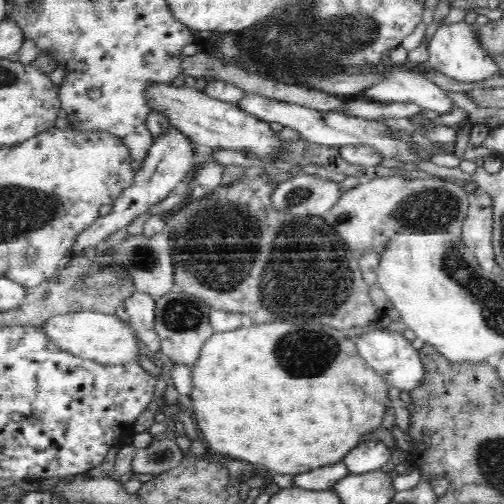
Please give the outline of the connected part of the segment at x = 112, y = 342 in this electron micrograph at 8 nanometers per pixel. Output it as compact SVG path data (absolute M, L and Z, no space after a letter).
M78 309L50 316L39 330L61 350L100 364L128 364L128 361L138 361L138 356L141 355L139 338L128 323L116 315L92 309Z

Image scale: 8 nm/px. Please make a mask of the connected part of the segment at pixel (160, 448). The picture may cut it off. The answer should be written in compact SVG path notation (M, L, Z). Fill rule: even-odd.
M174 439L153 440L146 448L137 449L131 467L134 473L157 475L178 466L182 459Z

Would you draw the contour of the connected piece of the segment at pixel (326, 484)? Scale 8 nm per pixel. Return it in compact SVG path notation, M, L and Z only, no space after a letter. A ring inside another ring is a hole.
M343 461L328 466L320 466L308 472L293 475L293 486L302 489L332 489L341 478L349 475L347 466Z

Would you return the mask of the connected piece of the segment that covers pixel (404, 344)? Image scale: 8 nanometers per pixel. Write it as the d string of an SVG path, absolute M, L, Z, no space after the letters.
M382 327L372 328L368 332L362 332L354 342L359 356L366 361L370 368L384 377L390 386L410 392L412 388L416 388L424 380L424 367L419 351L412 347L411 342L406 340L402 333Z

